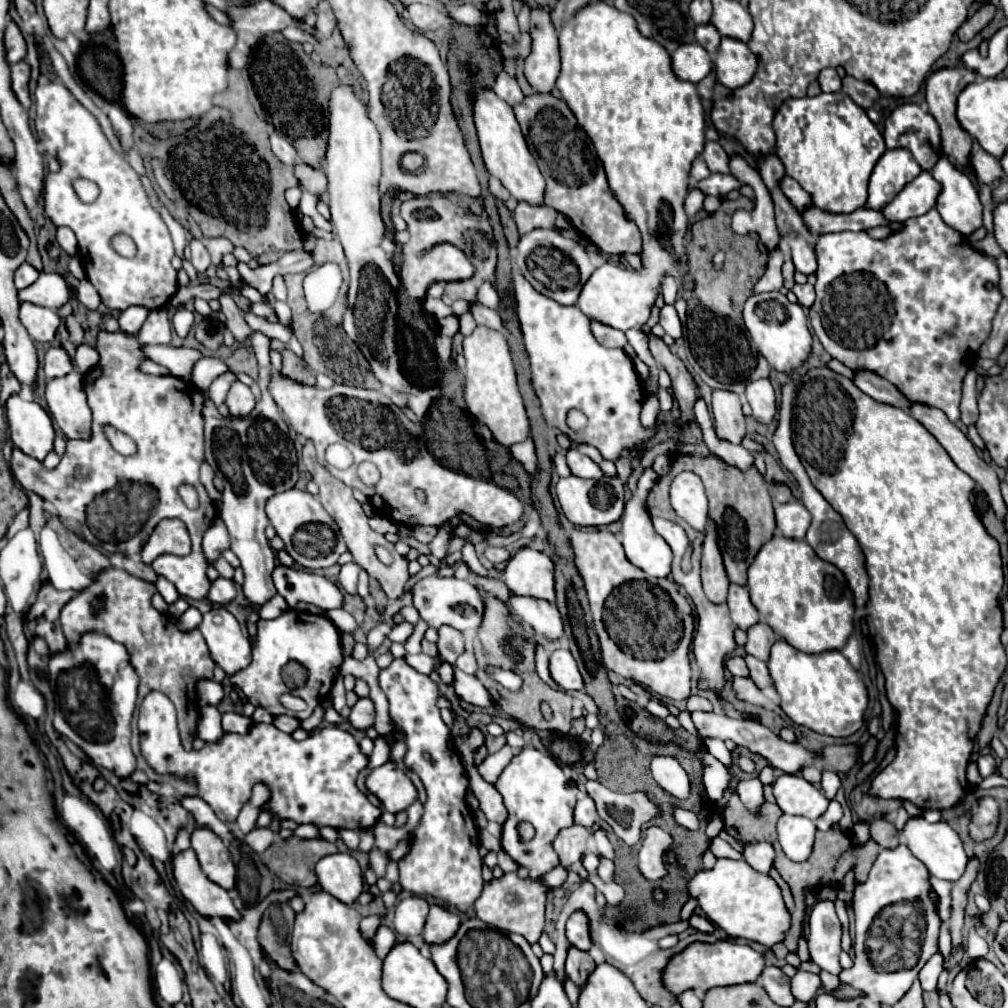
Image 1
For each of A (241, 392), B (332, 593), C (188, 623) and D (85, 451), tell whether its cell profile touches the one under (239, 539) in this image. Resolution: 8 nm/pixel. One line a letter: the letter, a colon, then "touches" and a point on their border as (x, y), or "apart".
A: touches (247, 415)
B: touches (272, 579)
C: apart
D: touches (203, 430)

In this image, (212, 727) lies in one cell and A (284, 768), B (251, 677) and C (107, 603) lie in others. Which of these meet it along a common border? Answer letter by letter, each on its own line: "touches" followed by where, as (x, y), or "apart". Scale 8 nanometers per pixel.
A: touches (215, 742)
B: apart
C: touches (197, 722)

